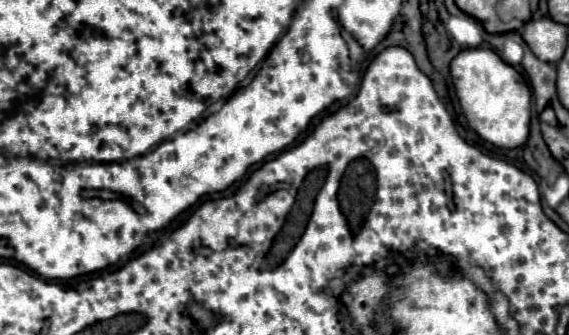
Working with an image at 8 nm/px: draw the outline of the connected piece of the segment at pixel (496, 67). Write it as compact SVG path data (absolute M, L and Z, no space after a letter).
M468 48L462 50L450 64L450 74L456 86L456 94L464 116L474 132L498 146L518 148L528 140L530 132L530 88L524 78L506 64L494 50Z

